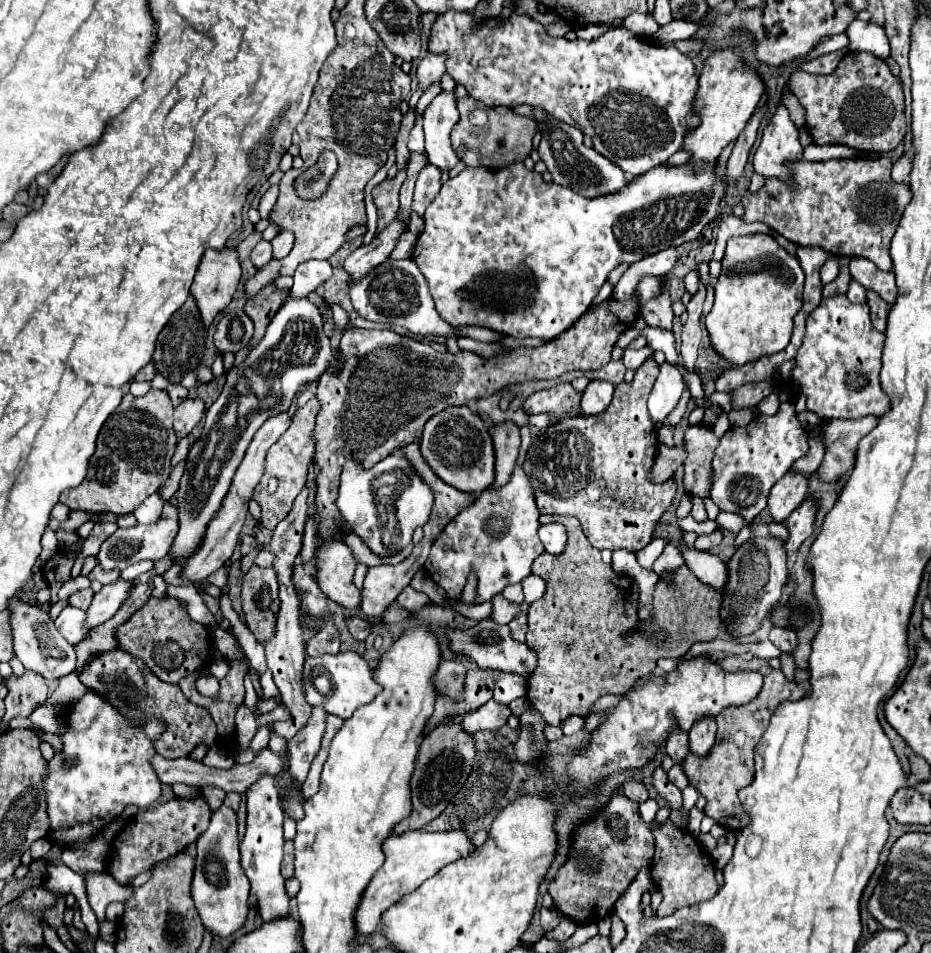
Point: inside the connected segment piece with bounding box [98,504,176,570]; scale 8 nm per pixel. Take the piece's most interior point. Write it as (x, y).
(126, 546)

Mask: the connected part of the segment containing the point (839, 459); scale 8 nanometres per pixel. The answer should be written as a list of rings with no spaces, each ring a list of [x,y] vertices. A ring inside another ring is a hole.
[[[876,416],[858,420],[826,420],[822,424],[822,438],[826,442],[826,456],[818,468],[820,478],[834,482],[846,476],[854,466],[858,442],[876,426]]]

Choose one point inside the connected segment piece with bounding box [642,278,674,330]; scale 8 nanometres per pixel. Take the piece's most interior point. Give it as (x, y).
(657, 312)

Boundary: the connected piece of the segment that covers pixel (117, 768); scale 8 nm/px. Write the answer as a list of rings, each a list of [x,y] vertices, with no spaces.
[[[88,690],[80,706],[74,706],[68,714],[66,726],[68,730],[60,736],[64,750],[48,762],[46,778],[50,838],[58,842],[50,854],[56,858],[62,856],[64,842],[88,842],[92,834],[118,818],[124,806],[136,804],[146,810],[162,794],[162,782],[150,766],[150,756],[156,754],[154,740],[164,732],[160,720],[148,718],[146,728],[132,726],[114,706]]]

